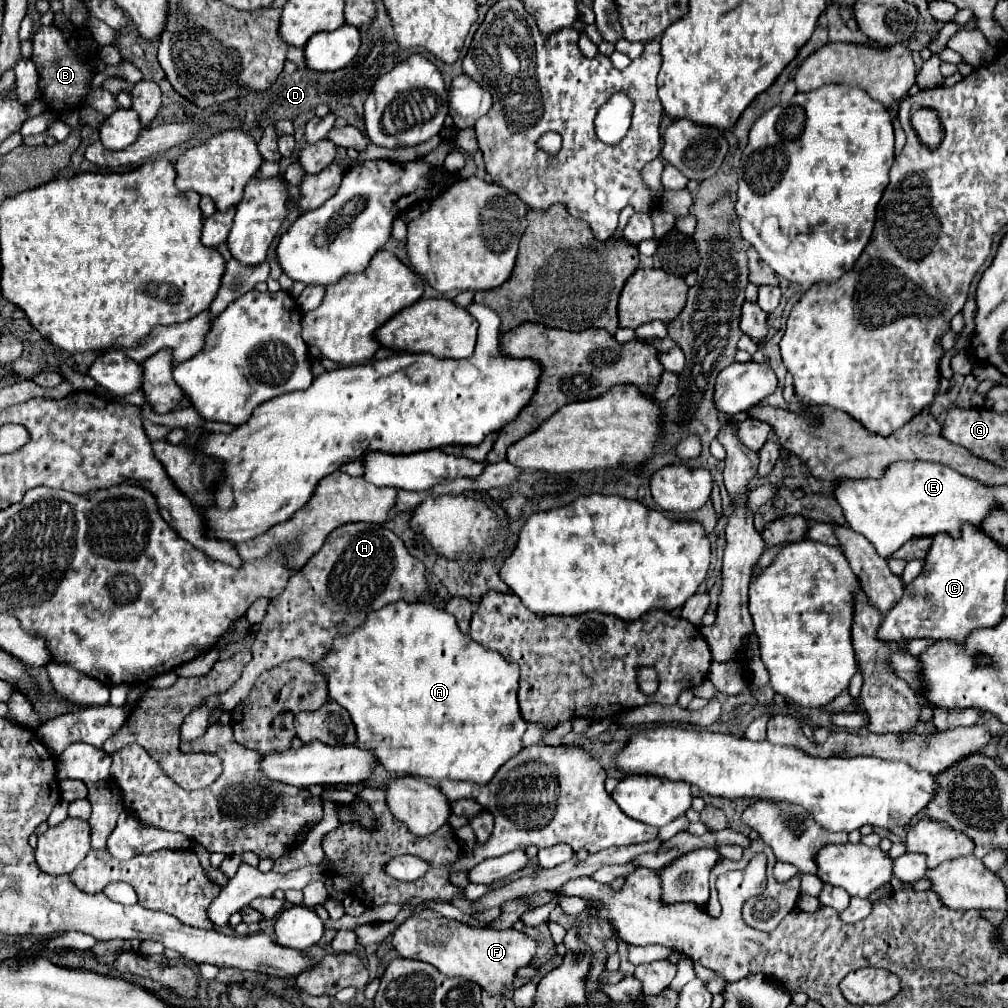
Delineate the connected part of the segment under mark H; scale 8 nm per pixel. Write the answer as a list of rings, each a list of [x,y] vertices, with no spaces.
[[[346,523],[334,529],[320,551],[290,577],[284,593],[270,601],[266,617],[252,641],[252,661],[246,665],[238,683],[224,697],[216,697],[216,701],[208,699],[206,705],[194,709],[180,727],[180,739],[194,741],[208,729],[212,705],[224,705],[224,711],[234,711],[250,695],[262,671],[290,659],[320,661],[332,651],[334,639],[356,631],[368,613],[396,601],[420,601],[426,589],[422,561],[414,559],[404,543],[384,525]]]

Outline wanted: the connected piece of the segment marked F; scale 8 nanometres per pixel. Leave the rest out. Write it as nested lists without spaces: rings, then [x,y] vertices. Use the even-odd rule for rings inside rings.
[[[430,909],[420,911],[406,923],[402,923],[392,937],[392,943],[400,955],[426,961],[446,977],[466,977],[468,981],[474,981],[486,993],[496,997],[502,997],[504,993],[514,989],[512,985],[516,979],[516,971],[530,965],[538,951],[538,941],[522,931],[478,929],[454,919],[446,919],[444,915]]]

